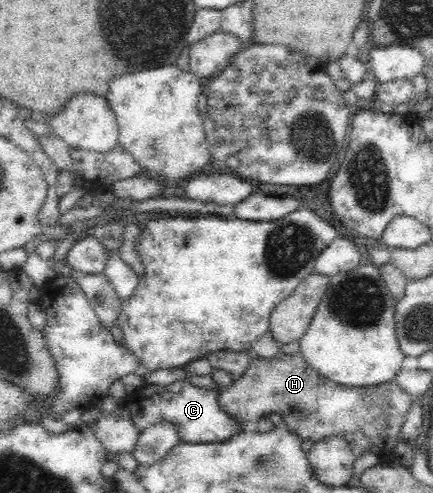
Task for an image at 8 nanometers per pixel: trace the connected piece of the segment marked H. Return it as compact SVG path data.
M279 352L272 358L254 356L243 375L218 392L217 402L219 402L219 408L223 409L230 417L233 417L240 425L246 426L246 428L252 427L254 423L265 417L266 414L275 413L279 414L287 428L297 434L302 440L312 439L317 441L323 440L325 437L341 436L343 440L348 441L356 459L364 452L377 448L381 464L398 464L393 449L400 441L403 441L401 428L412 404L411 397L411 394L407 393L393 380L363 387L349 387L336 384L313 369L305 361L301 352L287 355Z

